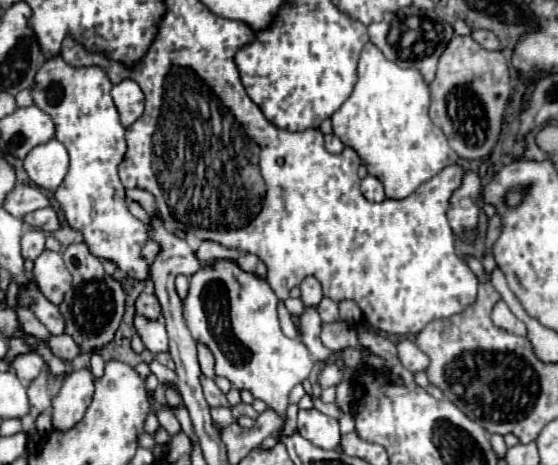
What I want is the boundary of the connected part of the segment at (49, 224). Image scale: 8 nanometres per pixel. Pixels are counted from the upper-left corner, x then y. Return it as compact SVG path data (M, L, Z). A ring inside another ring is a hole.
M50 207L32 211L30 215L24 215L22 221L28 223L30 227L34 227L34 229L42 229L46 233L54 233L58 229L58 215Z

